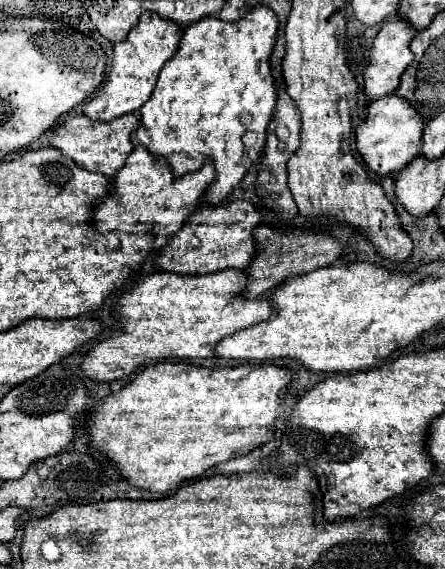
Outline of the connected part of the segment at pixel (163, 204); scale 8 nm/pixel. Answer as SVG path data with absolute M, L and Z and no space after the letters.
M135 147L127 157L125 167L113 177L115 189L95 207L93 221L103 233L129 231L129 233L153 233L155 237L175 235L183 229L185 221L201 207L201 199L215 181L213 161L207 159L195 173L187 173L179 179L171 177L171 167L163 157L155 157L145 147Z

